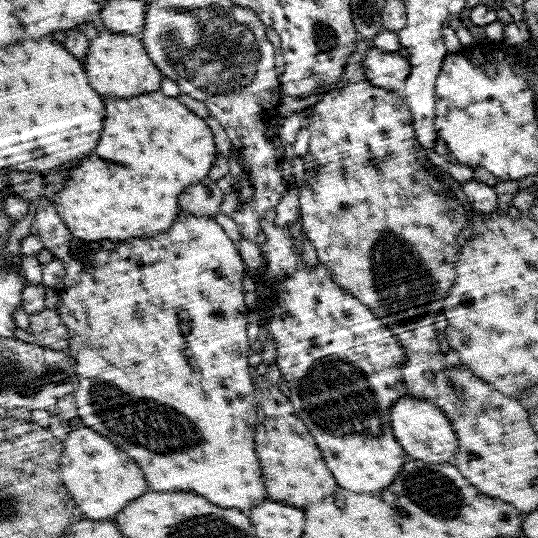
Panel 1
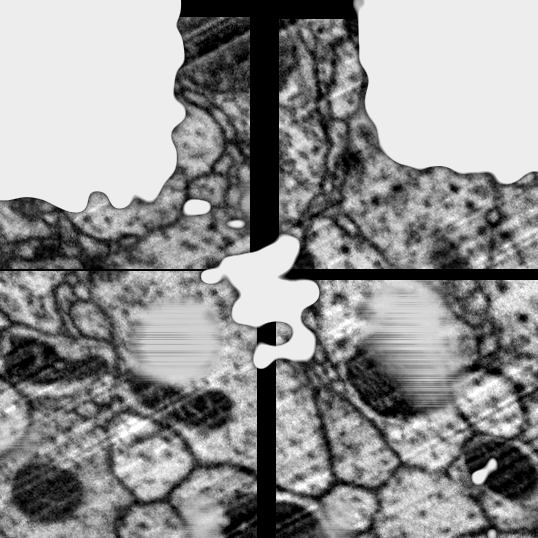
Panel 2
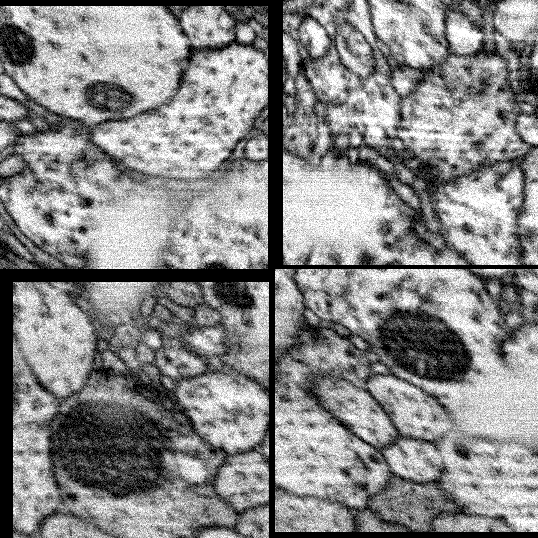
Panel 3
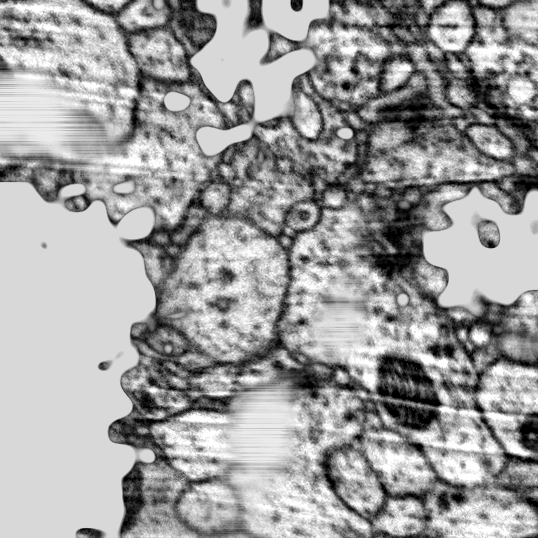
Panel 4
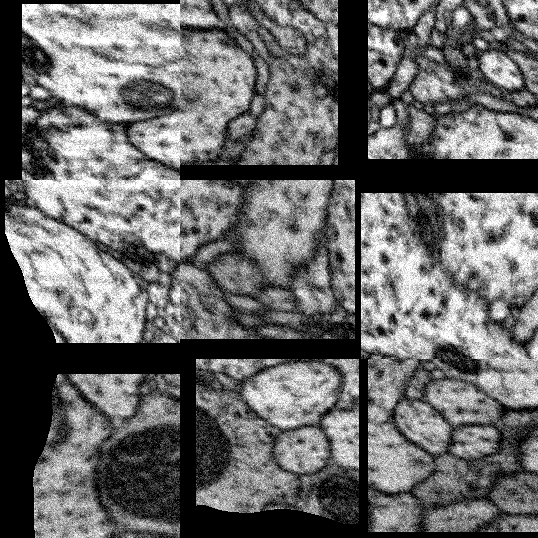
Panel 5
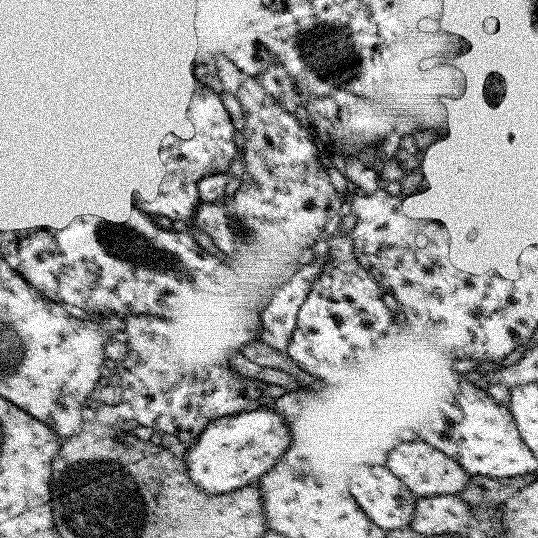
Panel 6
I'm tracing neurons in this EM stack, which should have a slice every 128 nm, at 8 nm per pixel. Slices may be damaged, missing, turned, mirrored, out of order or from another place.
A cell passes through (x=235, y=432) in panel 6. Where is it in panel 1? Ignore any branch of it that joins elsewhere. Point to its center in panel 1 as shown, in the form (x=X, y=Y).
(x=103, y=480)

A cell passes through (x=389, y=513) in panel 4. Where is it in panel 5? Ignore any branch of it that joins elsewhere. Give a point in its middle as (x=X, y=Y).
(x=470, y=442)

